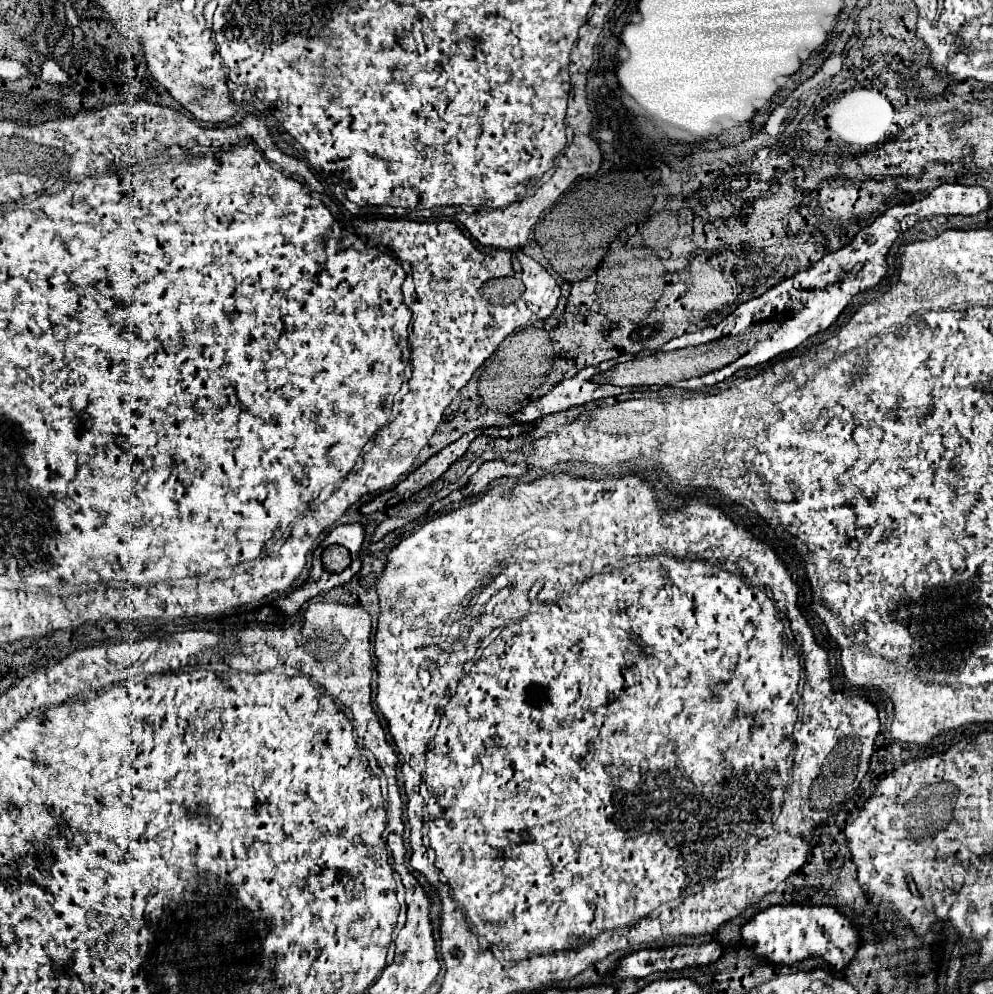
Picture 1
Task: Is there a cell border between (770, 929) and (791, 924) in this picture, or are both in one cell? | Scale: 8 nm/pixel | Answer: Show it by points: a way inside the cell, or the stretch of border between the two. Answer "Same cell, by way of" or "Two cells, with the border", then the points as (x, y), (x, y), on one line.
Same cell, by way of (780, 928)

